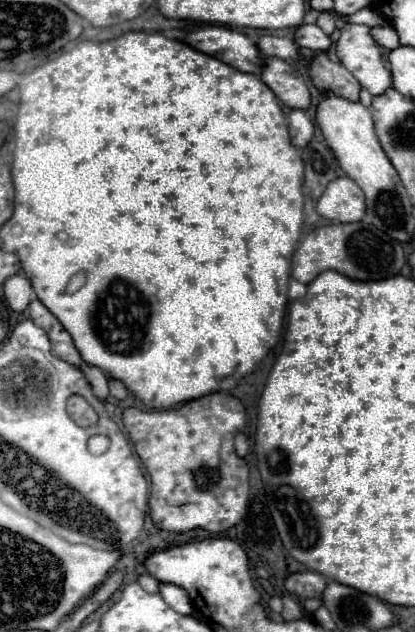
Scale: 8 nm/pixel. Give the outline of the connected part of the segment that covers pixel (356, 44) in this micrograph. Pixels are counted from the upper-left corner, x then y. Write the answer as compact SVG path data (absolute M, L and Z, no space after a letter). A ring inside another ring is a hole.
M347 23L339 31L335 53L371 95L381 95L391 87L391 71L381 57L379 45L369 35L367 25Z

